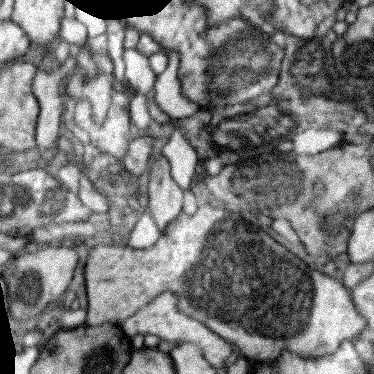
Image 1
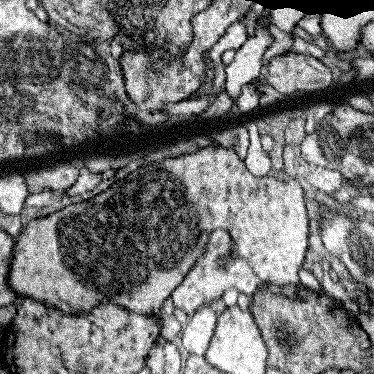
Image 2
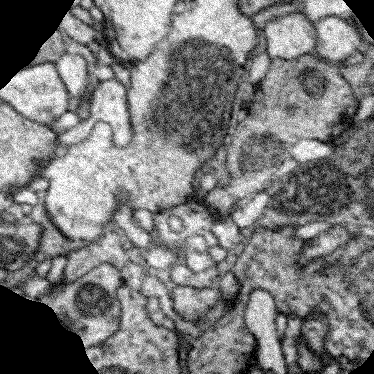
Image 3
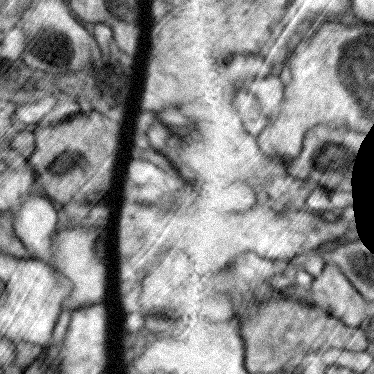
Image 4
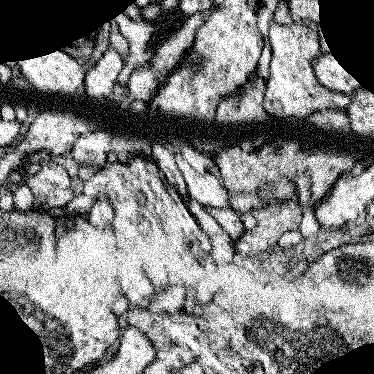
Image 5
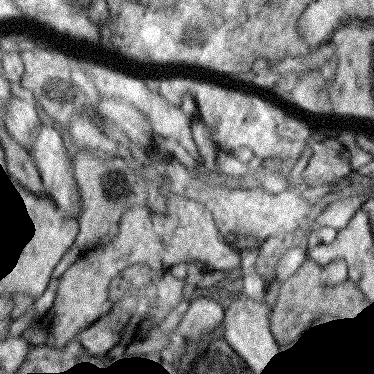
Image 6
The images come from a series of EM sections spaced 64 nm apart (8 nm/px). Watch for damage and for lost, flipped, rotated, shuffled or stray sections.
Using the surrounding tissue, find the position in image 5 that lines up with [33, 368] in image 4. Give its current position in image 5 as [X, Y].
[275, 0]

